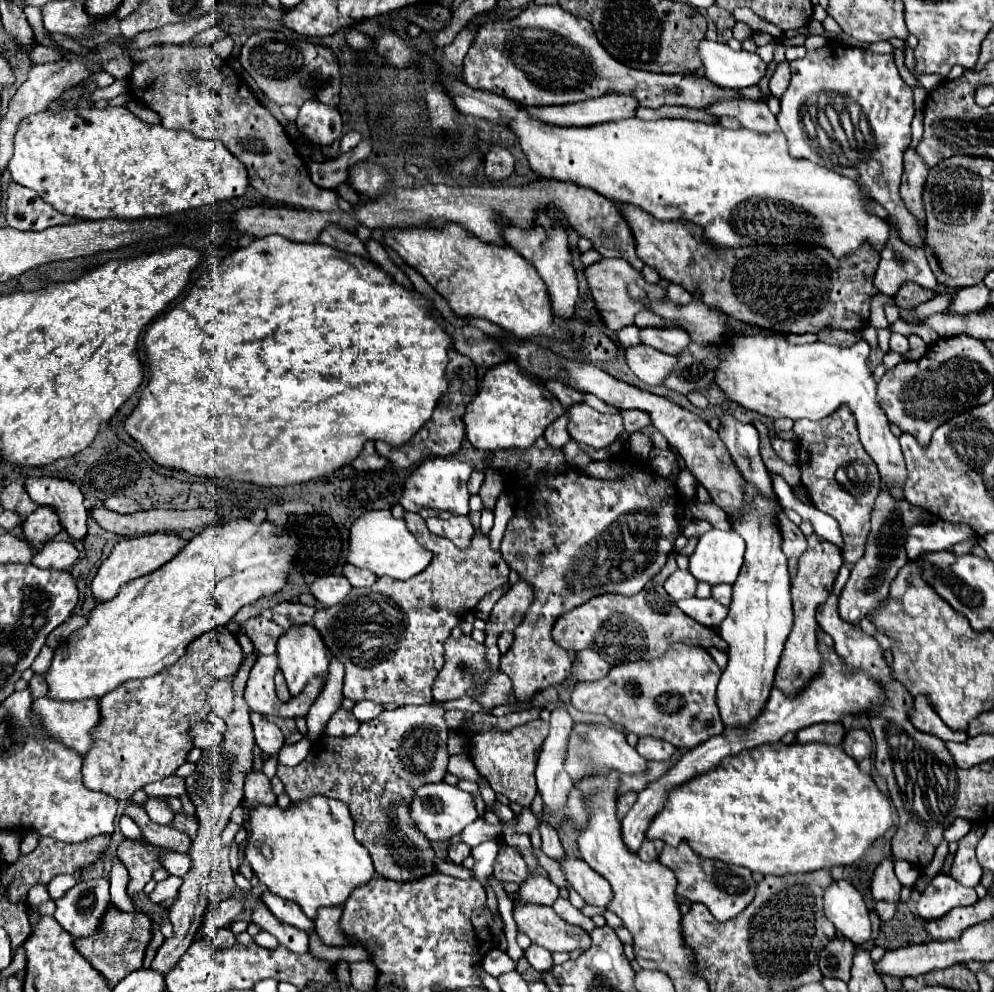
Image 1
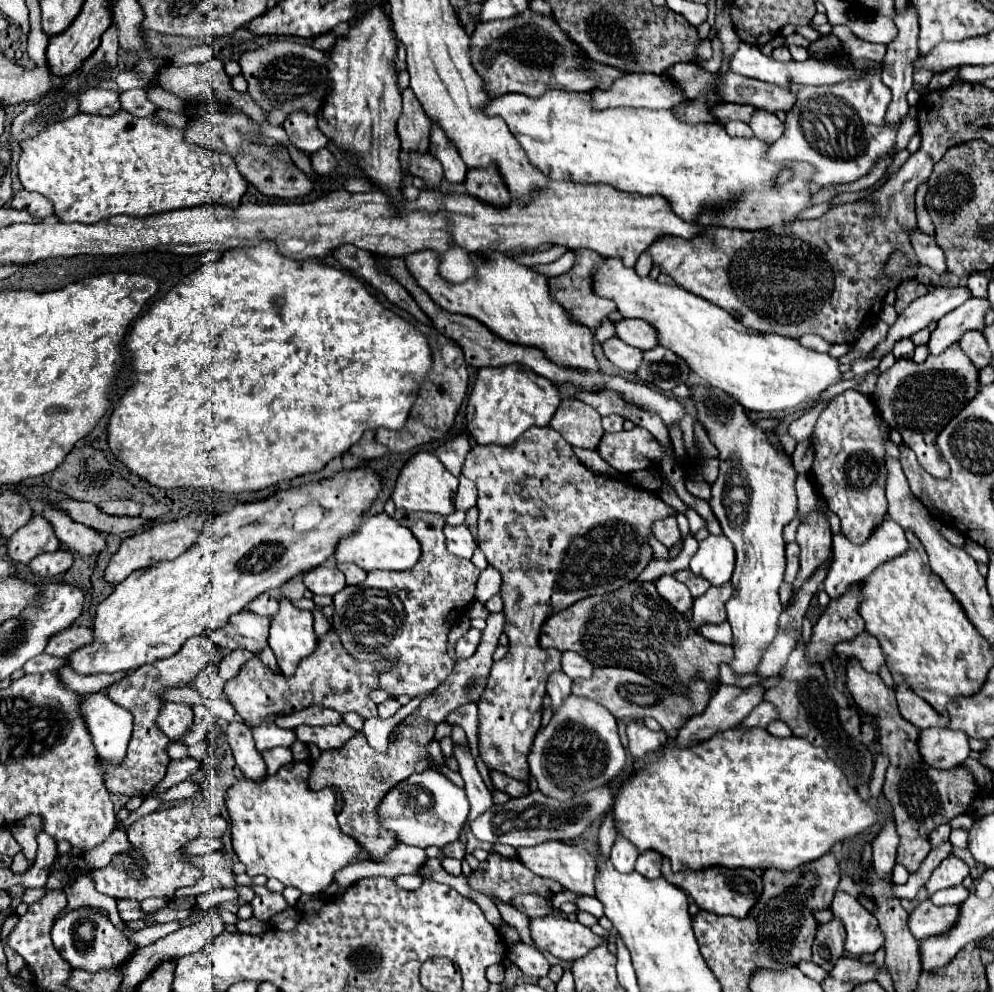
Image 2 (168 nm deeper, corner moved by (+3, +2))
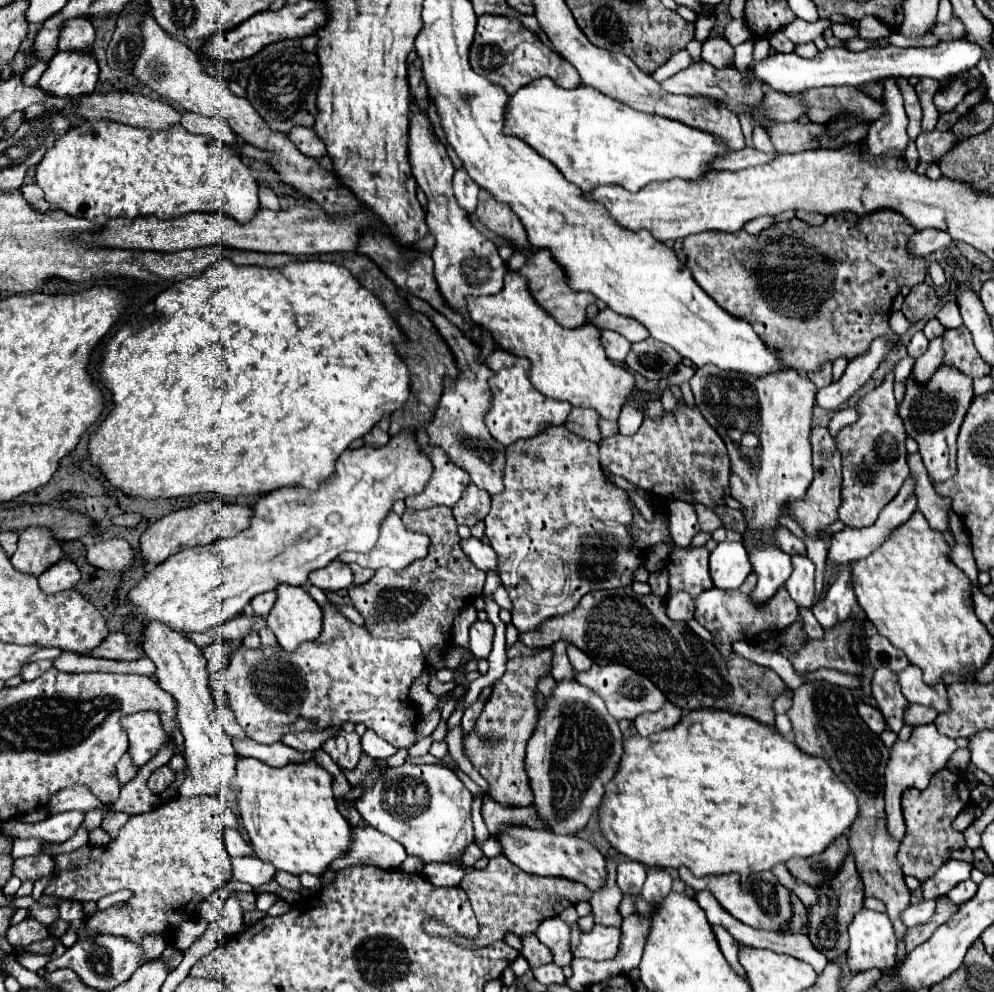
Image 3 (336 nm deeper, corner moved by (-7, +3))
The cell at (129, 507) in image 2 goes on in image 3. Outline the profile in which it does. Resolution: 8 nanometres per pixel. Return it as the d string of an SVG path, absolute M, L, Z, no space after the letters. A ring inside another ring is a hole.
M125 513L125 515L117 515L111 519L111 523L117 527L135 527L139 521L141 521L139 513Z

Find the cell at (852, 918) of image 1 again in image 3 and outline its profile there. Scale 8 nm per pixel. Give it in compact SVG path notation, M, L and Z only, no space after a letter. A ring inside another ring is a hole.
M863 909L849 925L847 965L853 973L889 969L897 961L897 937L885 913Z

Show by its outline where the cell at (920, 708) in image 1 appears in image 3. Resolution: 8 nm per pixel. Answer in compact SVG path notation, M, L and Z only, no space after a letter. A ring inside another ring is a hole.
M907 667L905 671L901 671L899 673L899 685L901 685L901 691L909 703L935 707L939 713L947 711L947 707L949 707L945 683L927 685L921 679L919 667Z

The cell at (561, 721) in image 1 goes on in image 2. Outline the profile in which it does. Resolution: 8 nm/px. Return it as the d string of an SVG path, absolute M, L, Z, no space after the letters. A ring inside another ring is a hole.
M555 672L549 680L547 680L547 694L551 696L551 708L553 714L561 708L561 704L569 698L571 694L571 678L565 676L563 672Z

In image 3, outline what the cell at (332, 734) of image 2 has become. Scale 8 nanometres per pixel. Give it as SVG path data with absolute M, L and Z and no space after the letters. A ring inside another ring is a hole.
M353 731L353 733L345 733L343 735L347 741L347 750L339 751L337 749L337 739L331 737L327 739L327 743L323 743L323 751L331 755L331 759L341 767L341 769L355 769L355 765L359 763L361 757L361 737Z

